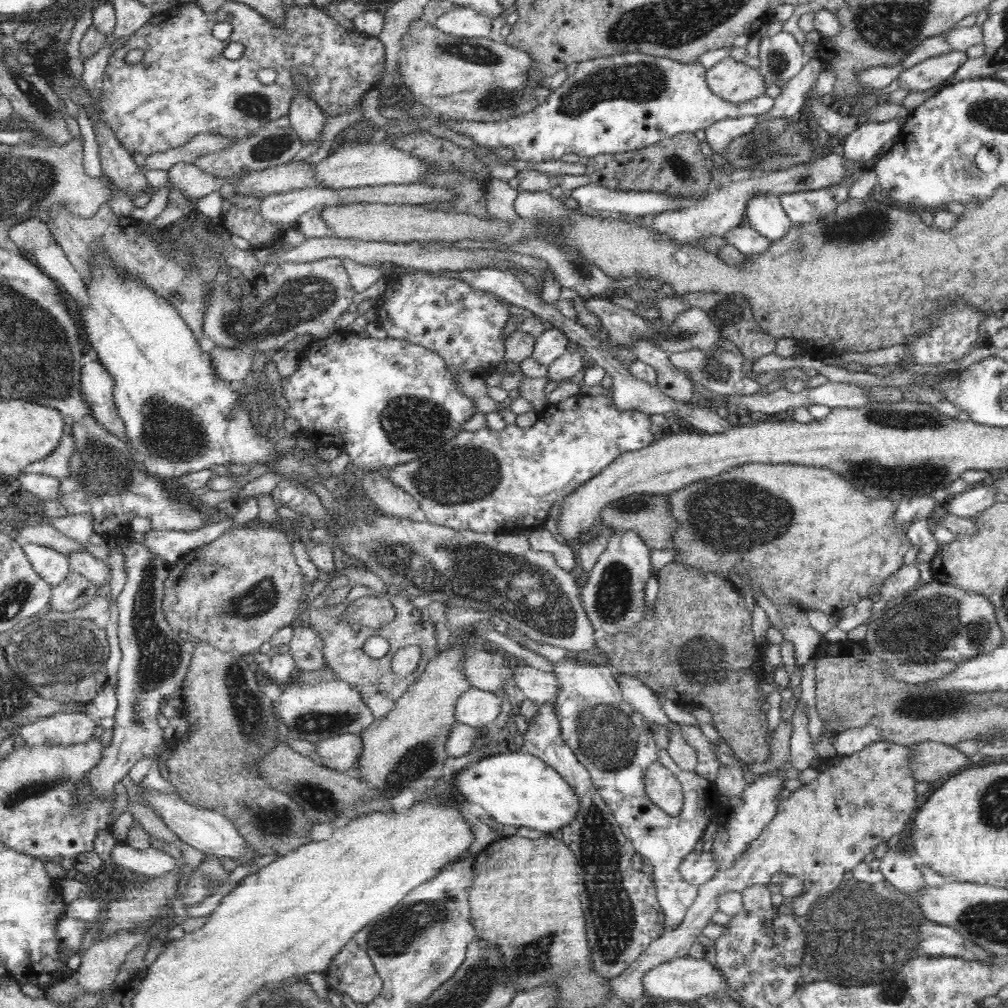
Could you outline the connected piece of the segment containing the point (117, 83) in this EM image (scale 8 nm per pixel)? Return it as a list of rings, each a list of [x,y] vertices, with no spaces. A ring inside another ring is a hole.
[[[226,1],[214,13],[206,13],[196,3],[179,4],[167,11],[154,14],[153,17],[137,30],[130,38],[119,46],[116,54],[109,60],[107,69],[102,76],[102,94],[93,100],[91,90],[87,89],[82,75],[72,76],[68,69],[68,52],[66,46],[68,41],[59,44],[53,38],[45,47],[38,49],[34,56],[32,66],[34,74],[38,74],[51,86],[51,80],[60,77],[60,87],[68,94],[72,102],[78,108],[86,112],[88,120],[96,124],[108,126],[112,130],[116,141],[130,154],[138,152],[147,157],[156,153],[183,147],[189,143],[197,134],[212,133],[231,138],[251,137],[260,129],[277,120],[280,116],[289,114],[290,102],[294,96],[294,81],[292,81],[292,70],[299,70],[308,74],[312,81],[312,95],[320,105],[326,116],[342,114],[358,104],[362,104],[362,96],[371,88],[377,88],[378,82],[384,76],[385,46],[379,37],[370,37],[366,34],[346,31],[342,26],[336,25],[320,9],[314,7],[300,7],[295,3],[288,7],[285,25],[281,29],[274,29],[274,25],[262,17],[260,13],[245,4]],[[218,22],[227,22],[232,26],[230,37],[220,40],[212,35],[212,30]],[[232,42],[243,45],[242,58],[230,60],[224,58],[224,48]],[[139,48],[144,51],[142,62],[128,65],[124,56],[128,50]],[[43,59],[50,60],[44,64]],[[316,62],[314,72],[308,64]],[[270,67],[277,72],[277,79],[273,84],[262,85],[256,79],[256,72],[260,68]]]

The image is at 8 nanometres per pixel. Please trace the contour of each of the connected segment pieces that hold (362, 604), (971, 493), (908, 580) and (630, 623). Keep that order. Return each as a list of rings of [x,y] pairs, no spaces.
[[[362,597],[354,600],[345,614],[340,616],[344,623],[356,623],[368,628],[383,629],[394,620],[394,606],[384,597]]]
[[[990,481],[971,486],[966,491],[948,497],[949,512],[960,518],[972,518],[992,506],[996,500],[995,484]]]
[[[917,564],[904,565],[888,578],[884,578],[877,591],[878,598],[892,604],[906,593],[912,592],[918,582],[920,582],[920,571]]]
[[[634,531],[615,533],[609,539],[606,550],[600,555],[581,590],[583,610],[594,632],[615,635],[637,627],[644,620],[647,613],[644,592],[648,578],[653,575],[650,566],[651,551]]]

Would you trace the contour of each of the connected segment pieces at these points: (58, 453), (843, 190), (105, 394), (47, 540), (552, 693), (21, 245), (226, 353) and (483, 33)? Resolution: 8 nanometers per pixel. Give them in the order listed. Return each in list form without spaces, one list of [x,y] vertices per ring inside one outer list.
[[[64,432],[60,436],[58,446],[52,450],[52,454],[48,454],[47,458],[24,468],[24,473],[47,475],[58,480],[67,478],[69,476],[69,459],[72,452],[74,452],[74,439],[68,432]]]
[[[848,180],[847,183],[848,184],[838,185],[837,187],[830,187],[829,189],[822,189],[820,191],[800,191],[794,194],[781,195],[782,206],[786,214],[790,217],[793,226],[815,223],[835,213],[835,210],[848,199],[847,192],[850,187],[849,184],[852,184],[852,180]]]
[[[89,356],[82,368],[81,379],[82,391],[90,405],[91,415],[106,430],[125,443],[128,442],[124,421],[120,418],[116,407],[114,397],[116,385],[112,375],[99,361]]]
[[[46,522],[36,525],[28,524],[18,530],[16,536],[22,542],[41,544],[65,555],[70,554],[72,550],[85,549],[80,543],[66,537],[65,534],[60,533],[57,528]]]
[[[520,664],[515,670],[515,684],[527,699],[539,707],[555,704],[559,693],[559,682],[555,671],[546,671]]]
[[[39,218],[28,219],[14,225],[8,236],[15,244],[15,247],[30,253],[34,252],[34,248],[44,248],[44,246],[54,244],[52,231]]]
[[[215,346],[208,356],[211,358],[214,377],[228,384],[240,384],[252,370],[253,358],[241,349]]]
[[[458,5],[455,9],[439,16],[434,24],[442,32],[454,36],[489,37],[492,18],[474,10],[472,7]]]

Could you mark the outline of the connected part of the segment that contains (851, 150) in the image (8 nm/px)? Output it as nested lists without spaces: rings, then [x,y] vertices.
[[[869,122],[844,138],[842,158],[865,166],[881,148],[900,135],[905,122],[876,123]]]

